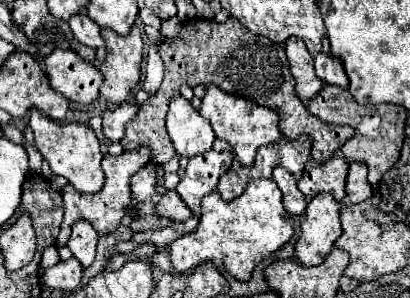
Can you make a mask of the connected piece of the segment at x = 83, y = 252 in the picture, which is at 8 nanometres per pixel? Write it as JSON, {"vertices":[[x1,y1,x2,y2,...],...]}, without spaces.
{"vertices":[[77,221,73,225,73,233,71,239,67,243,67,247,71,249,73,257,83,265,89,267,95,259,95,245,97,245,97,231,91,227,91,223,87,221]]}

